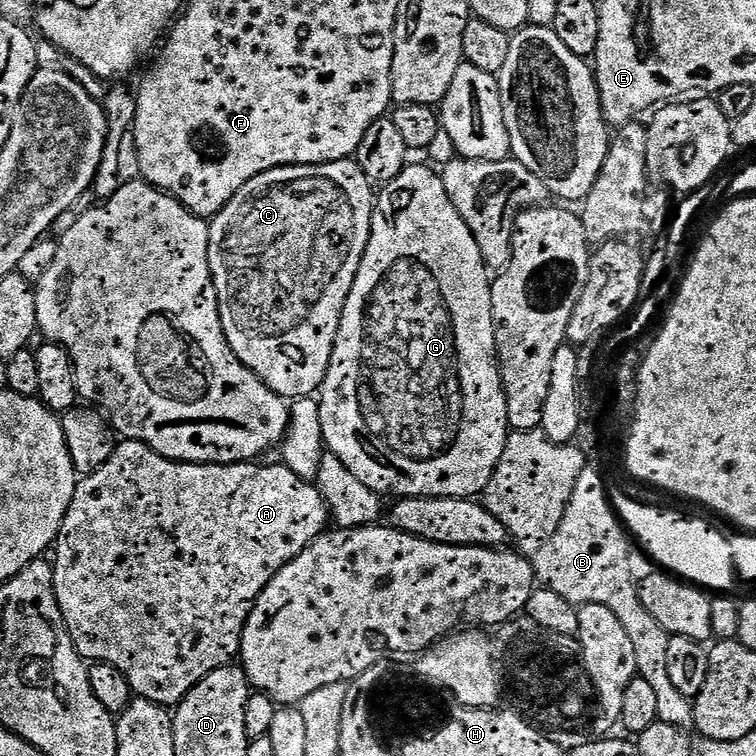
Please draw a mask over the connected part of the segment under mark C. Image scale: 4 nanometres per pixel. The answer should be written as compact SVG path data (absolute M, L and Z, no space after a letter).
M355 159L335 160L329 164L288 164L284 168L272 168L254 177L234 198L220 211L211 217L208 229L208 261L212 285L220 307L222 330L226 334L232 352L252 373L267 384L268 389L285 398L311 397L319 393L328 367L332 361L332 351L336 345L336 335L340 329L340 319L346 306L346 298L354 286L358 274L360 259L368 245L372 233L372 214L374 211L374 184L366 178Z

